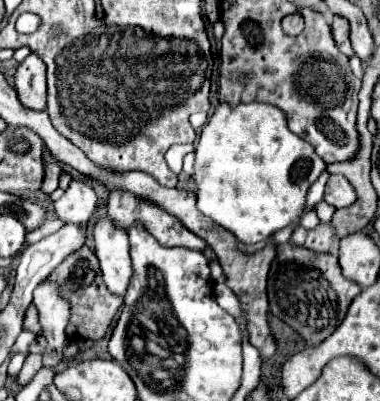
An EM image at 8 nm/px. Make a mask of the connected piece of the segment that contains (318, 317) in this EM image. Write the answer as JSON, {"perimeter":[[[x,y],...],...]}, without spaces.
{"perimeter":[[[281,243],[277,245],[277,255],[271,263],[269,291],[273,297],[289,297],[289,305],[279,309],[279,317],[313,347],[337,329],[353,297],[361,293],[361,287],[341,275],[335,255],[321,255],[293,243]]]}

